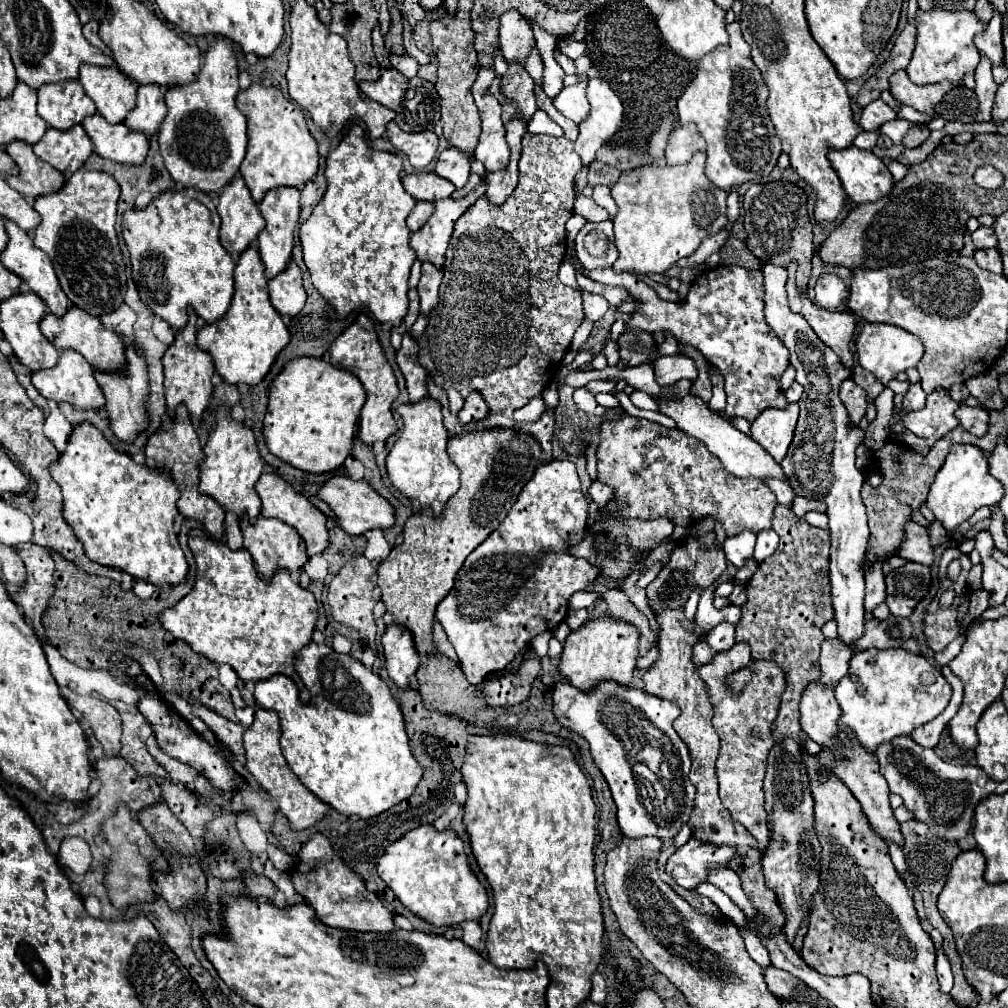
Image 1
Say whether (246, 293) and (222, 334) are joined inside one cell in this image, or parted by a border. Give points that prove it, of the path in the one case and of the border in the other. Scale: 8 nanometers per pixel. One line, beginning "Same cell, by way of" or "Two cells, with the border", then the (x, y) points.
Same cell, by way of (255, 306), (253, 323), (231, 336)

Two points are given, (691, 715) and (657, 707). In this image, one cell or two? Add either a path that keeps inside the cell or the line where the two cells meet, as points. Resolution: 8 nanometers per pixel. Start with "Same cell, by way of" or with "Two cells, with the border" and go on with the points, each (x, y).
Two cells, with the border (644, 689), (648, 694), (673, 700), (678, 705), (681, 714), (674, 722), (674, 728), (677, 730), (678, 736), (688, 745), (691, 755)

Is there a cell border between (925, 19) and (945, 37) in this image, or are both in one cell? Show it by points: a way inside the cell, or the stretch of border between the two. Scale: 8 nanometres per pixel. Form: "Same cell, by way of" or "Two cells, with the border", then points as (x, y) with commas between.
Same cell, by way of (938, 24)

